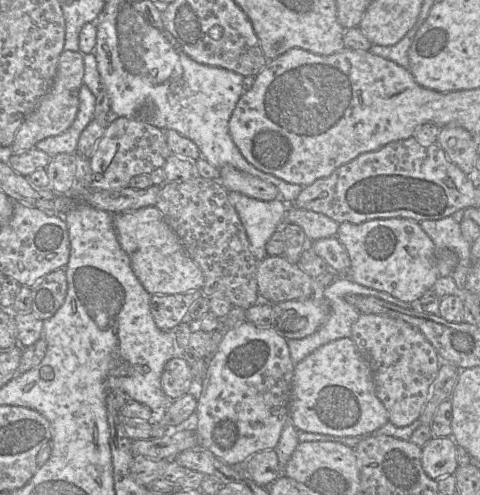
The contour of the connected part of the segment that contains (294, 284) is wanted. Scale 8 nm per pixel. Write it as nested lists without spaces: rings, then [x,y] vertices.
[[[267,255],[259,261],[257,285],[261,301],[271,304],[304,300],[313,295],[313,278],[283,256]]]

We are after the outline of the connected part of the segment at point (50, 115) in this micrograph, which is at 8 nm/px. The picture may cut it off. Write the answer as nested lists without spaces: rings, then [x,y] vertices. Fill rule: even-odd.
[[[69,50],[61,53],[53,84],[35,110],[24,119],[18,128],[11,145],[12,153],[17,154],[35,148],[39,141],[59,135],[72,125],[79,108],[79,91],[83,85],[84,71],[84,54]]]

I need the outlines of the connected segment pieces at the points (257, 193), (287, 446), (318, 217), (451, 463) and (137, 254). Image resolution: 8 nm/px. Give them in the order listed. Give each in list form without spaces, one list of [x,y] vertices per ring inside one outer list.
[[[231,165],[219,169],[220,183],[227,191],[242,193],[262,201],[272,201],[280,197],[279,190],[272,184]]]
[[[290,420],[286,422],[282,429],[280,439],[274,448],[278,457],[281,474],[283,474],[283,469],[295,451],[299,442],[331,442],[331,440],[336,441],[336,436],[300,431],[296,429]]]
[[[288,204],[285,223],[299,225],[308,241],[336,236],[339,223],[325,216],[309,210],[304,210]]]
[[[432,437],[422,448],[422,468],[432,479],[454,475],[459,468],[452,437]]]
[[[147,206],[135,211],[114,215],[114,229],[122,249],[130,258],[135,275],[150,295],[171,295],[201,290],[205,277],[201,269],[188,255],[177,234],[171,229],[160,210]]]

